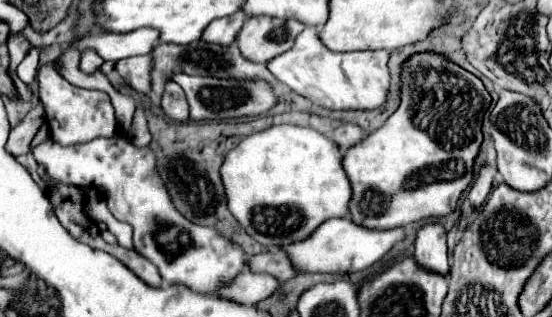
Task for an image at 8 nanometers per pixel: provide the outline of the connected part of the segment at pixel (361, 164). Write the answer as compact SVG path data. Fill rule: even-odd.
M424 51L410 55L400 67L400 105L382 127L350 147L342 157L342 169L352 183L350 219L376 231L406 227L428 217L442 217L456 209L462 191L474 181L474 157L482 143L482 115L490 105L484 83L452 63L446 55Z

